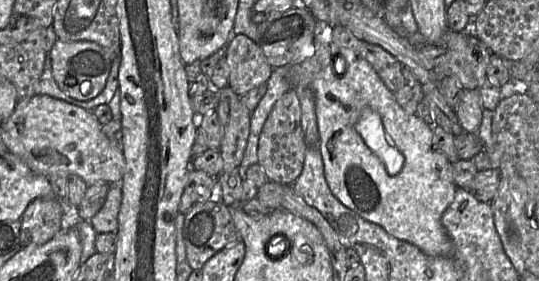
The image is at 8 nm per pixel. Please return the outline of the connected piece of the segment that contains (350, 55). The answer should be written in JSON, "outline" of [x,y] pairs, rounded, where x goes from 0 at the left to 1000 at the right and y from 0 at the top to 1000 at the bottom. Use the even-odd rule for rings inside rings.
{"outline":[[[638,93],[609,96],[614,139],[614,217],[597,246],[573,310],[584,345],[590,445],[590,527],[601,584],[605,648],[618,694],[672,776],[707,804],[720,833],[776,879],[801,915],[833,911],[839,865],[818,794],[818,772],[839,722],[850,669],[842,648],[839,580],[803,527],[803,459],[772,406],[755,402],[735,359],[731,331],[707,285],[694,242],[666,203],[672,142]],[[677,388],[701,402],[716,477],[716,505],[737,527],[750,580],[735,623],[722,623],[698,544],[677,509],[659,445]]]}

